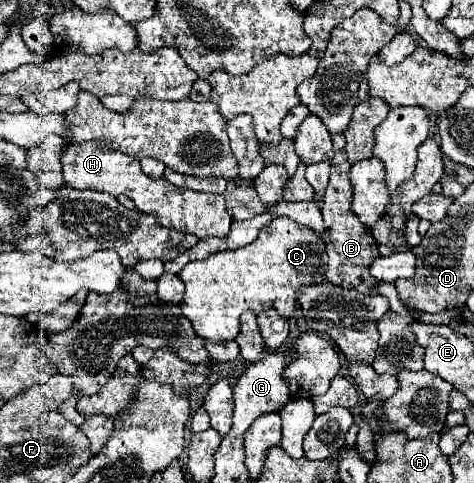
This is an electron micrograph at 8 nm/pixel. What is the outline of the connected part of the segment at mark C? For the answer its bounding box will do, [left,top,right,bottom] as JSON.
[179,218,325,342]

